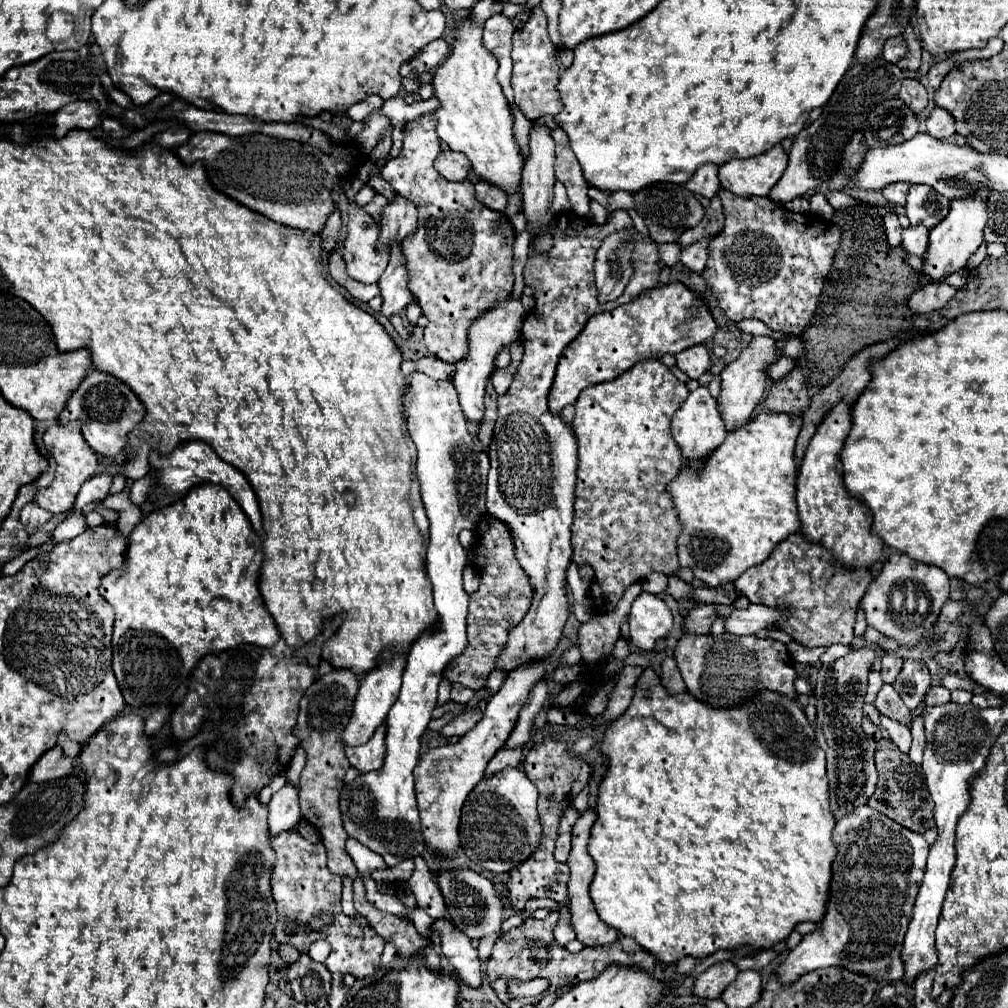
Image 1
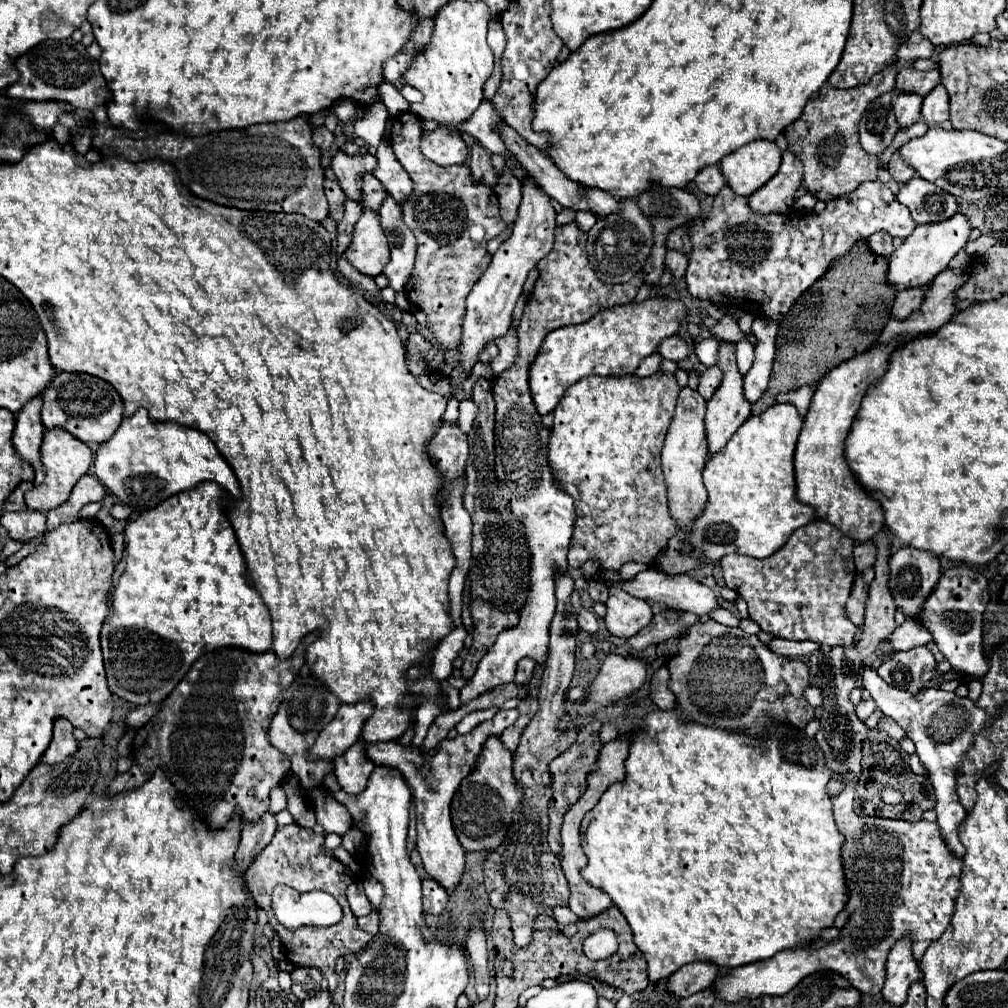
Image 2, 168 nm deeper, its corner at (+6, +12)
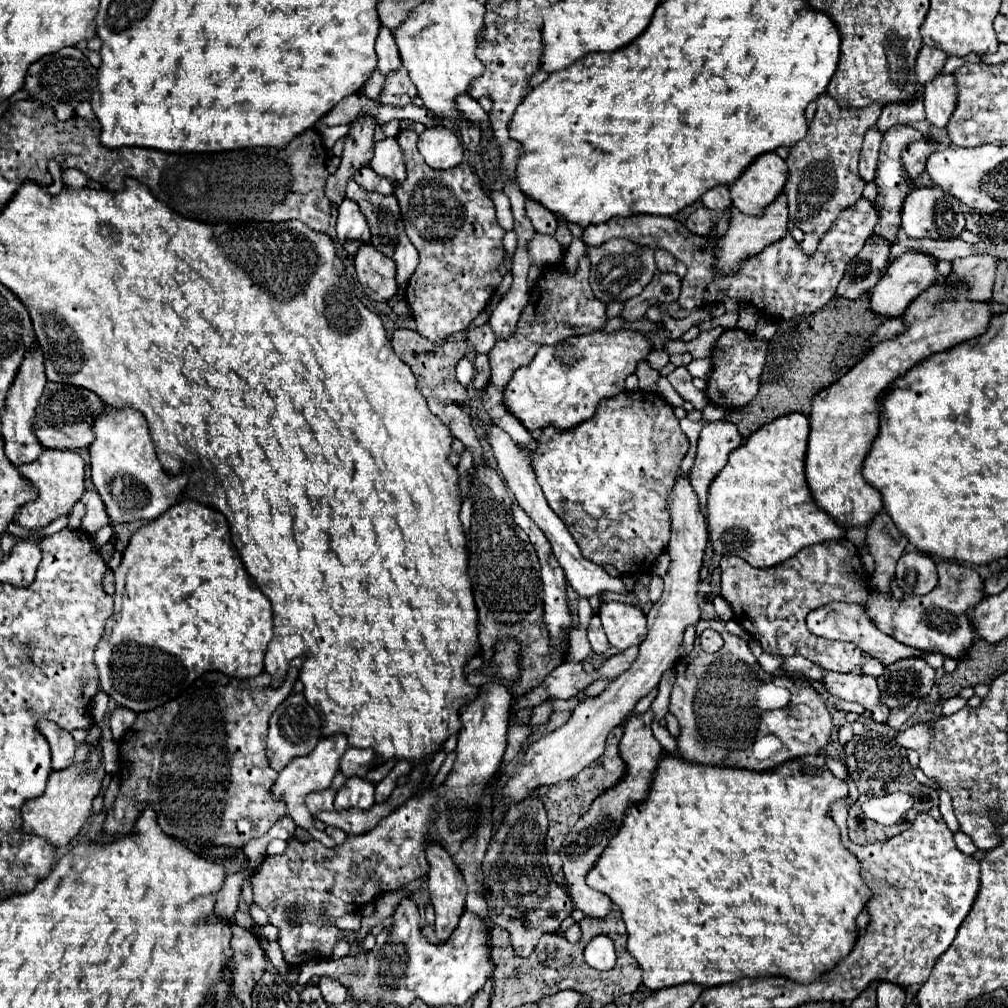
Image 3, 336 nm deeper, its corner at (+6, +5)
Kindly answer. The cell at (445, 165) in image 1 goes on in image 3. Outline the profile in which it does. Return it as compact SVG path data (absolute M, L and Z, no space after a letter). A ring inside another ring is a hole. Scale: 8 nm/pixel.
M445 127L425 129L419 135L417 149L425 163L433 169L453 169L463 161L461 141Z

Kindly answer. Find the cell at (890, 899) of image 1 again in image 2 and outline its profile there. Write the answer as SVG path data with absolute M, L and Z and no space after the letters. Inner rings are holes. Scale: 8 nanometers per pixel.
M849 776L851 782L847 788L841 790L841 794L833 796L833 814L839 832L845 836L843 846L843 866L845 866L845 878L849 888L849 904L847 912L851 914L847 926L841 930L841 938L833 942L817 940L805 950L783 950L781 954L775 954L773 958L753 962L741 968L725 970L721 972L713 982L713 992L719 1000L735 1004L739 1000L753 1000L761 996L783 996L789 990L793 990L805 976L815 974L819 970L833 970L849 980L849 984L861 994L879 994L885 980L885 962L891 946L899 942L901 938L911 940L913 958L921 962L927 946L943 936L947 930L953 912L955 912L955 900L961 890L961 858L957 858L945 840L941 838L941 830L933 830L933 826L939 826L937 822L903 822L903 820L885 820L885 818L867 818L857 816L853 810L853 798L855 798L855 784L857 778Z

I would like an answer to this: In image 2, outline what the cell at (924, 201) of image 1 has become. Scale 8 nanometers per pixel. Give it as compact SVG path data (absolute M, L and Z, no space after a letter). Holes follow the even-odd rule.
M919 176L901 186L897 200L909 208L917 224L943 222L957 212L957 200L949 192L943 192Z

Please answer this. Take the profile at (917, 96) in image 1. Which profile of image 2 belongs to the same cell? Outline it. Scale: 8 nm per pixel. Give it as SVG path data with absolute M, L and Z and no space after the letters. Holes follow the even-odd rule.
M895 94L893 96L893 114L897 118L899 128L909 128L921 118L921 102L923 98L917 94Z

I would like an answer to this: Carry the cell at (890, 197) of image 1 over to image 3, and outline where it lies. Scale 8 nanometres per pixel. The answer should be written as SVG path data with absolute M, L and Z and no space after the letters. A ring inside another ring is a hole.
M925 139L911 143L903 151L903 167L911 179L917 179L925 171L925 161L927 157L935 151L935 145L927 143Z

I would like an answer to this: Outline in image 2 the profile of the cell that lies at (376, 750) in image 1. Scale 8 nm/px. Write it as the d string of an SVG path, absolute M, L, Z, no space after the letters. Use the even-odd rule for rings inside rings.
M357 742L335 760L333 772L341 790L345 790L347 794L361 794L373 770L373 762L369 762L369 758L365 758L363 754L363 742Z

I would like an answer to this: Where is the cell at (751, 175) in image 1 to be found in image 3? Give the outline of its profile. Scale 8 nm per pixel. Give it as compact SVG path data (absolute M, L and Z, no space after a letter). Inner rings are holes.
M763 153L729 185L733 207L759 215L783 191L785 181L785 161L777 153Z

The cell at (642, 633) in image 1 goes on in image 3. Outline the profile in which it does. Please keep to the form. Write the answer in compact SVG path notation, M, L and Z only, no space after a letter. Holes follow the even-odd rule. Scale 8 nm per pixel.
M603 603L599 617L609 643L619 651L625 651L631 645L639 645L647 635L645 613L635 605Z

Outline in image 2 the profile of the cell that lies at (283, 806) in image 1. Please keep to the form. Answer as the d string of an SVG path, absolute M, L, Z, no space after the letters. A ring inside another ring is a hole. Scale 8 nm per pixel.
M267 812L257 826L243 826L239 850L235 852L235 868L233 868L235 874L243 876L247 872L247 868L257 858L257 854L265 850L265 846L273 840L275 830L277 830L277 822L271 812Z

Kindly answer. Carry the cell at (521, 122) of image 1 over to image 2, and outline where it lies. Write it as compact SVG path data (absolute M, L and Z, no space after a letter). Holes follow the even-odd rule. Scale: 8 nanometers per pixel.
M505 168L505 172L499 178L499 184L495 188L495 194L499 196L499 204L501 204L501 218L511 224L517 218L517 206L521 202L521 184L519 180L511 174L509 168Z

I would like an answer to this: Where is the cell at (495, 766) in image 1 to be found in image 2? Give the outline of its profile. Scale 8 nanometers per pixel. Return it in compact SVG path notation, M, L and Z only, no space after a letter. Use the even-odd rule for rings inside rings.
M523 714L523 716L517 718L515 724L511 724L511 726L501 734L501 740L503 740L503 744L505 744L507 750L515 752L515 748L517 748L517 744L519 744L519 738L521 738L525 726L529 724L529 720L531 720L531 716L529 716L529 714Z

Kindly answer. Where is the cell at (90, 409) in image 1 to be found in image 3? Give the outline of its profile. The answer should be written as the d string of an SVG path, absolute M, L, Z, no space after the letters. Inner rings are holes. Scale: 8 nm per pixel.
M47 383L35 415L35 435L47 449L83 449L93 443L93 421L105 411L105 403L93 391L65 385Z

